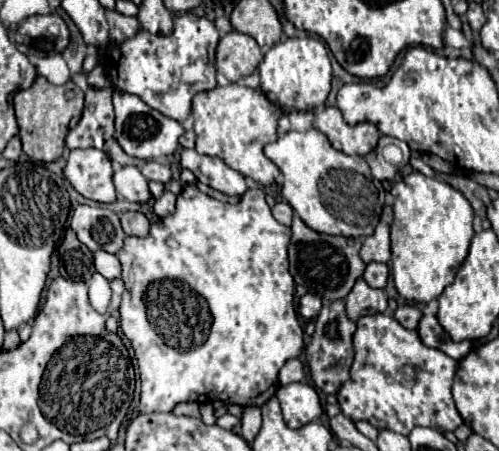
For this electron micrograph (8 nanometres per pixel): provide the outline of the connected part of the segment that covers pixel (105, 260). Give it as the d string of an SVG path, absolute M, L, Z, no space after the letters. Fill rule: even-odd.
M104 250L94 254L94 264L96 264L96 270L108 280L120 278L120 274L122 274L122 266L120 266L118 258L114 254L106 254Z

